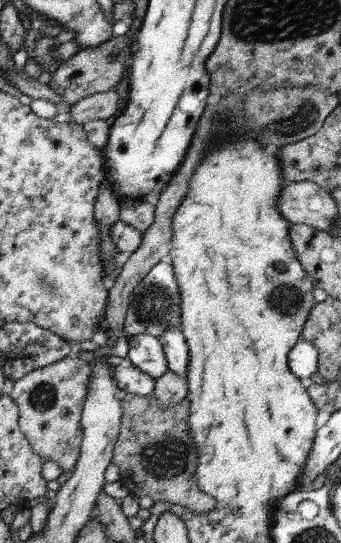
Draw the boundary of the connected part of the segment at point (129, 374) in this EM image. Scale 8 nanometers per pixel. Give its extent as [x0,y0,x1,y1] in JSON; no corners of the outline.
[106,356,156,397]

